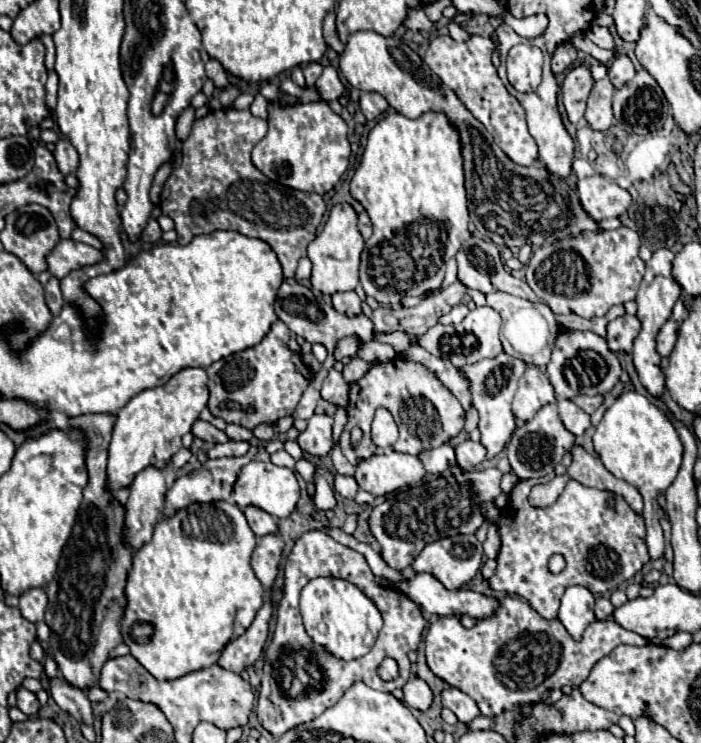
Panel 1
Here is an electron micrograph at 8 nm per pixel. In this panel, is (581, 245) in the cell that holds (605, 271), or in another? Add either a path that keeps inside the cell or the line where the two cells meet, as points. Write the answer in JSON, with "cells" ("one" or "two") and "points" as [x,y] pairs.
{"cells":"one","points":[[602,271]]}

